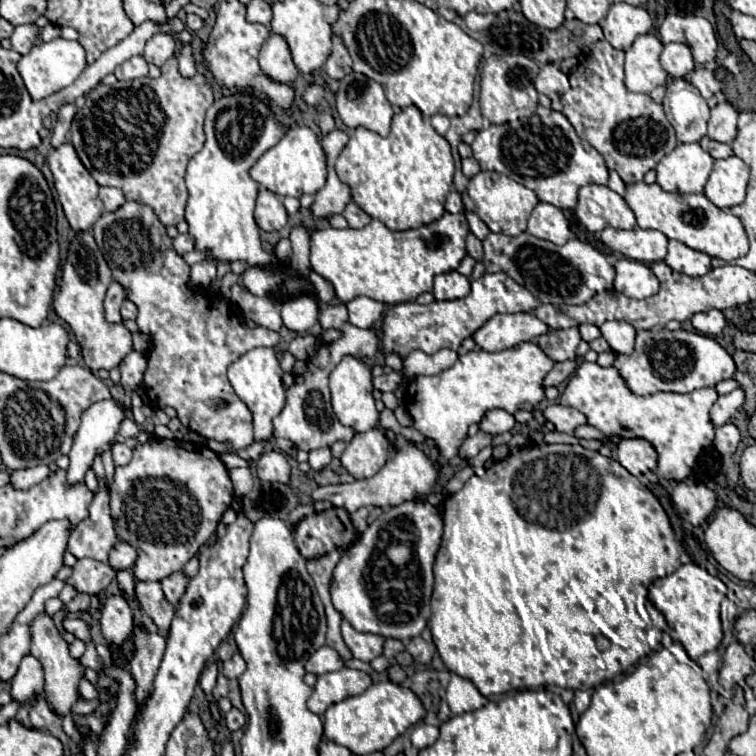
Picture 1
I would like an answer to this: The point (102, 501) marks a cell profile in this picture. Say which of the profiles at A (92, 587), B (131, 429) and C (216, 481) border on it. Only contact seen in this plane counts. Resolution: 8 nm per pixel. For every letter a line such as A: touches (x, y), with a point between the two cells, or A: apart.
A: touches (93, 558)
B: apart
C: touches (112, 517)

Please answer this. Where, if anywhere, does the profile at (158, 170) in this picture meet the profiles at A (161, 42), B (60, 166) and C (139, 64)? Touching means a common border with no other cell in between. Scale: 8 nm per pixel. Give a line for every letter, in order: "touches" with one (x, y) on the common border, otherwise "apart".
A: touches (168, 59)
B: touches (83, 164)
C: touches (133, 79)

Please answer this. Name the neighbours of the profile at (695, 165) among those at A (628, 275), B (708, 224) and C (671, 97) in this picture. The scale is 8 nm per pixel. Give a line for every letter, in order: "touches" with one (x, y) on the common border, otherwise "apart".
A: apart
B: touches (676, 191)
C: touches (690, 142)

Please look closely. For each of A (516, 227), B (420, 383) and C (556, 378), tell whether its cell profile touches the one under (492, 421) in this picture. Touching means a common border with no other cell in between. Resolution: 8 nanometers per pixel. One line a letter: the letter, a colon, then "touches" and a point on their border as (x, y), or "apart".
A: apart
B: touches (496, 408)
C: apart

